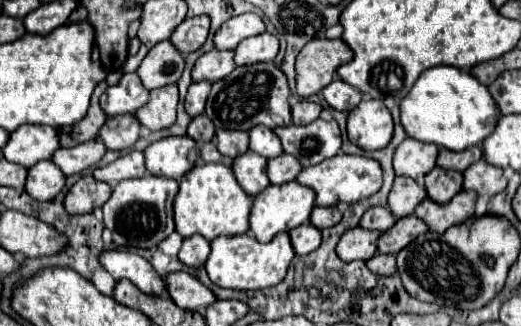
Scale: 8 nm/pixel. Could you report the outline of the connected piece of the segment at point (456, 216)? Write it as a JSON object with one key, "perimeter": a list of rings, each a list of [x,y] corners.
{"perimeter":[[[459,191],[447,203],[433,203],[431,199],[425,199],[415,207],[415,215],[425,221],[433,233],[443,233],[447,227],[463,223],[463,219],[469,219],[475,213],[475,199],[475,191]]]}

